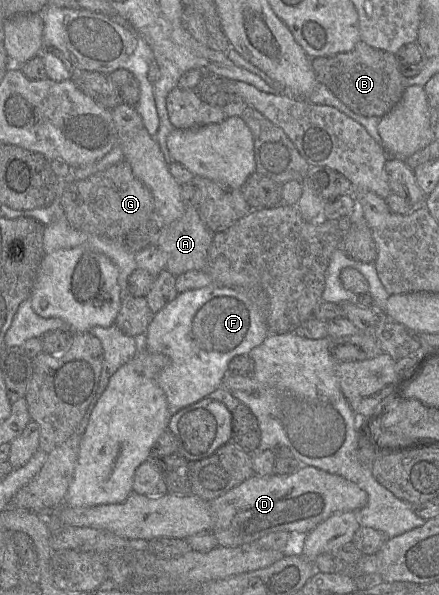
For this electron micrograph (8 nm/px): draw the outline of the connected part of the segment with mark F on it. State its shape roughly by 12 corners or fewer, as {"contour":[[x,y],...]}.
{"contour":[[184,291],[154,314],[146,349],[170,413],[222,386],[269,335],[247,292]]}

